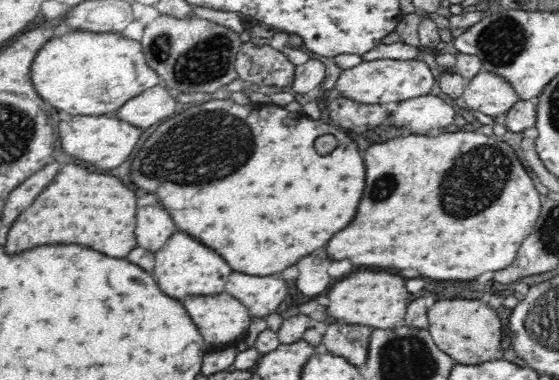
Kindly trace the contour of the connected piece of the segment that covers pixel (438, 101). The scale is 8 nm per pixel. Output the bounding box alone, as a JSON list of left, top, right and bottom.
[390,93,456,136]

